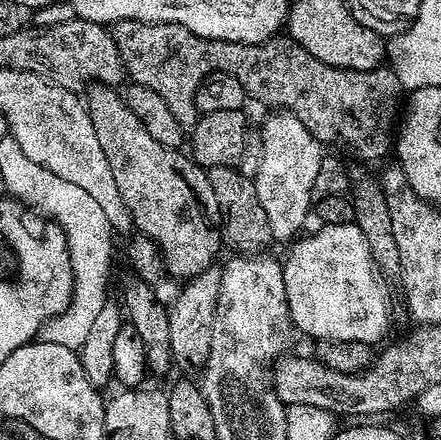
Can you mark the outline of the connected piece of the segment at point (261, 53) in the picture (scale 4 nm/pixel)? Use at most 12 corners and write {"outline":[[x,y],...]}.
{"outline":[[178,23],[111,30],[128,78],[183,129],[211,73],[293,112],[322,145],[381,159],[403,88],[288,37],[236,43]]}

